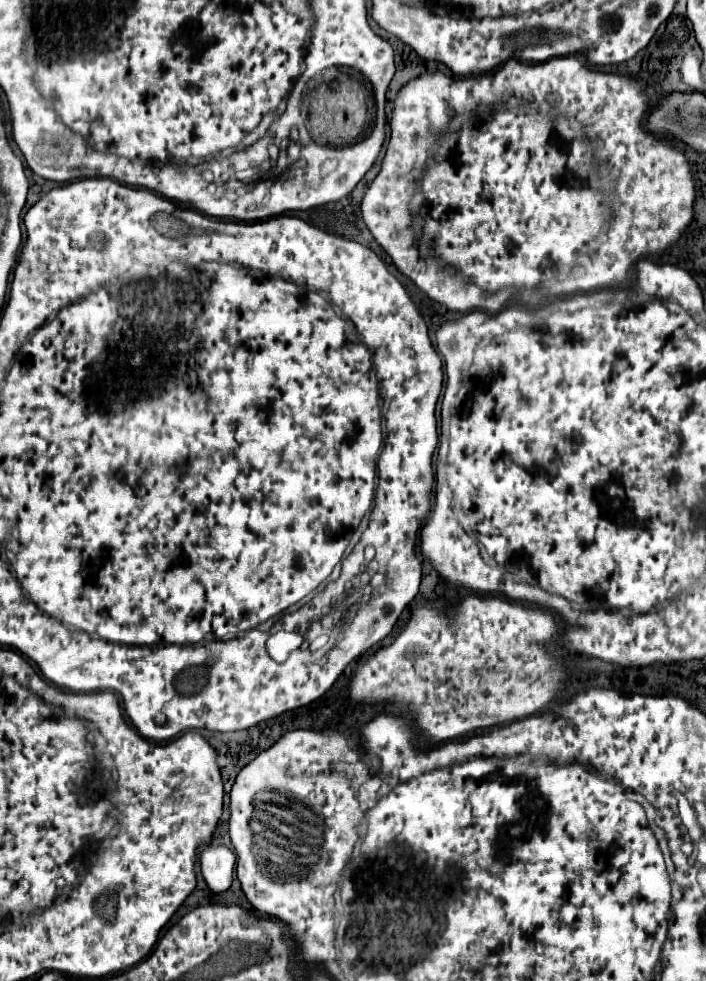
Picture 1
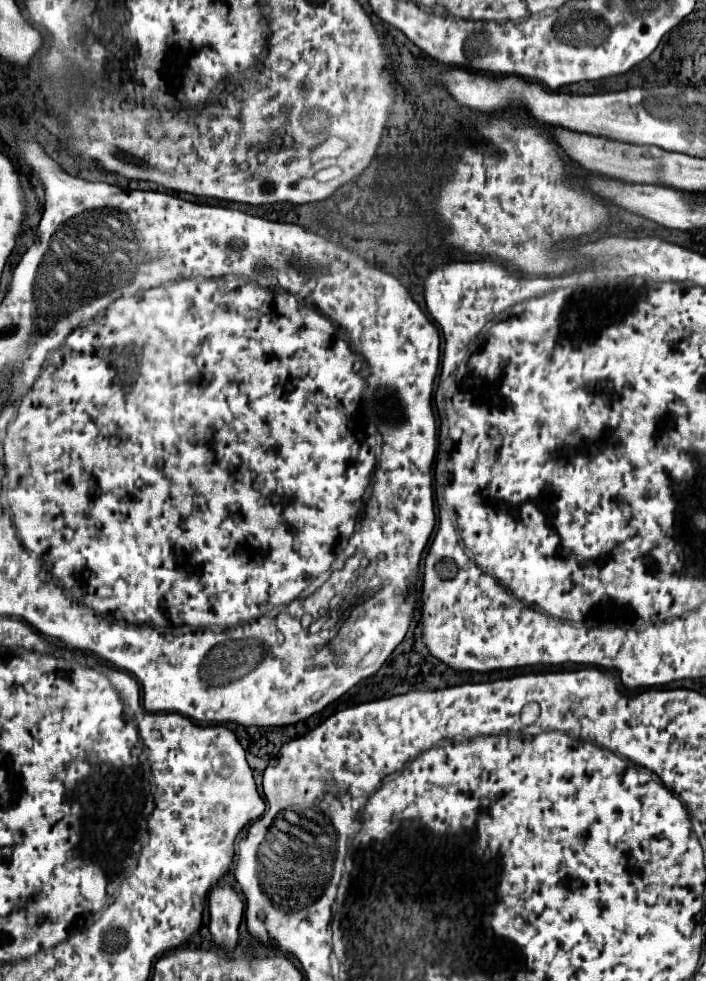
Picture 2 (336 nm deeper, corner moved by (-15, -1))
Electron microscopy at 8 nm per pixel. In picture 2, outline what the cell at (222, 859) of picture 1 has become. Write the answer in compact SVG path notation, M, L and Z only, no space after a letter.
M215 886L209 894L209 930L215 944L219 944L223 950L233 950L237 944L243 908L245 904L241 894L231 886Z

